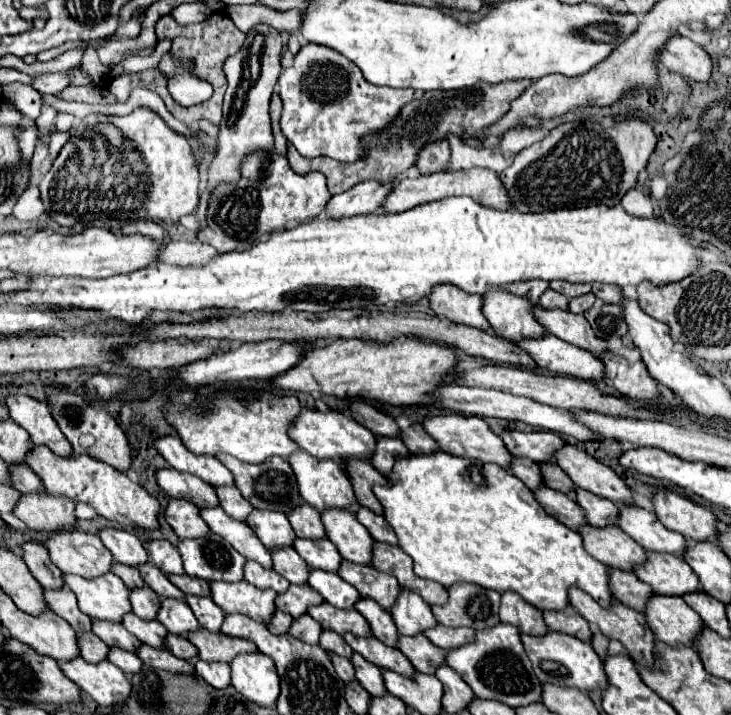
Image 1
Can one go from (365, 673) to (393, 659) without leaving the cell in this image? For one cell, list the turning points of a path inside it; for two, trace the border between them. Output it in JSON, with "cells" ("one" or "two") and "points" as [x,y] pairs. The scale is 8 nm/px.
{"cells":"two","points":[[354,653],[359,653],[365,660],[372,662],[373,664],[375,664],[375,666],[378,666],[380,669],[382,669]]}

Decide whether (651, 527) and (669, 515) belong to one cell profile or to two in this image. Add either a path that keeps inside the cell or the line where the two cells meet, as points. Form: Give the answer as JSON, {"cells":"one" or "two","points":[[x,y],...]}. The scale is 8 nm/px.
{"cells":"two","points":[[652,509],[654,509],[657,518],[667,528],[669,528],[669,530],[682,534],[686,538],[686,541],[689,542]]}

